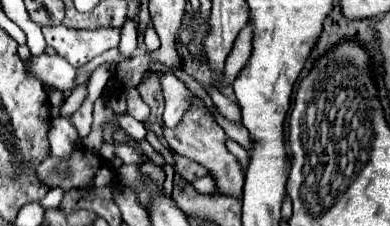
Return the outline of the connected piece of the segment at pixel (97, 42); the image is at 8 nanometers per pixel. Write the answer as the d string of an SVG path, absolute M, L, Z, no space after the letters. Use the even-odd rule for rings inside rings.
M59 24L53 28L43 28L43 36L47 46L51 46L57 56L65 58L75 68L119 44L119 28L71 30Z

